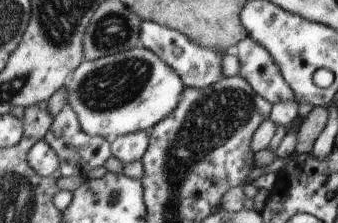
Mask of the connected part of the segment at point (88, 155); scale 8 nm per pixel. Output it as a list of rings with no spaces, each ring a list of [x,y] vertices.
[[[67,103],[62,106],[56,117],[53,117],[53,123],[45,133],[43,138],[47,144],[57,154],[58,170],[56,175],[69,177],[72,175],[85,175],[90,169],[103,165],[112,155],[110,153],[110,139],[100,137],[100,135],[86,135],[78,125],[78,119],[72,107]]]

